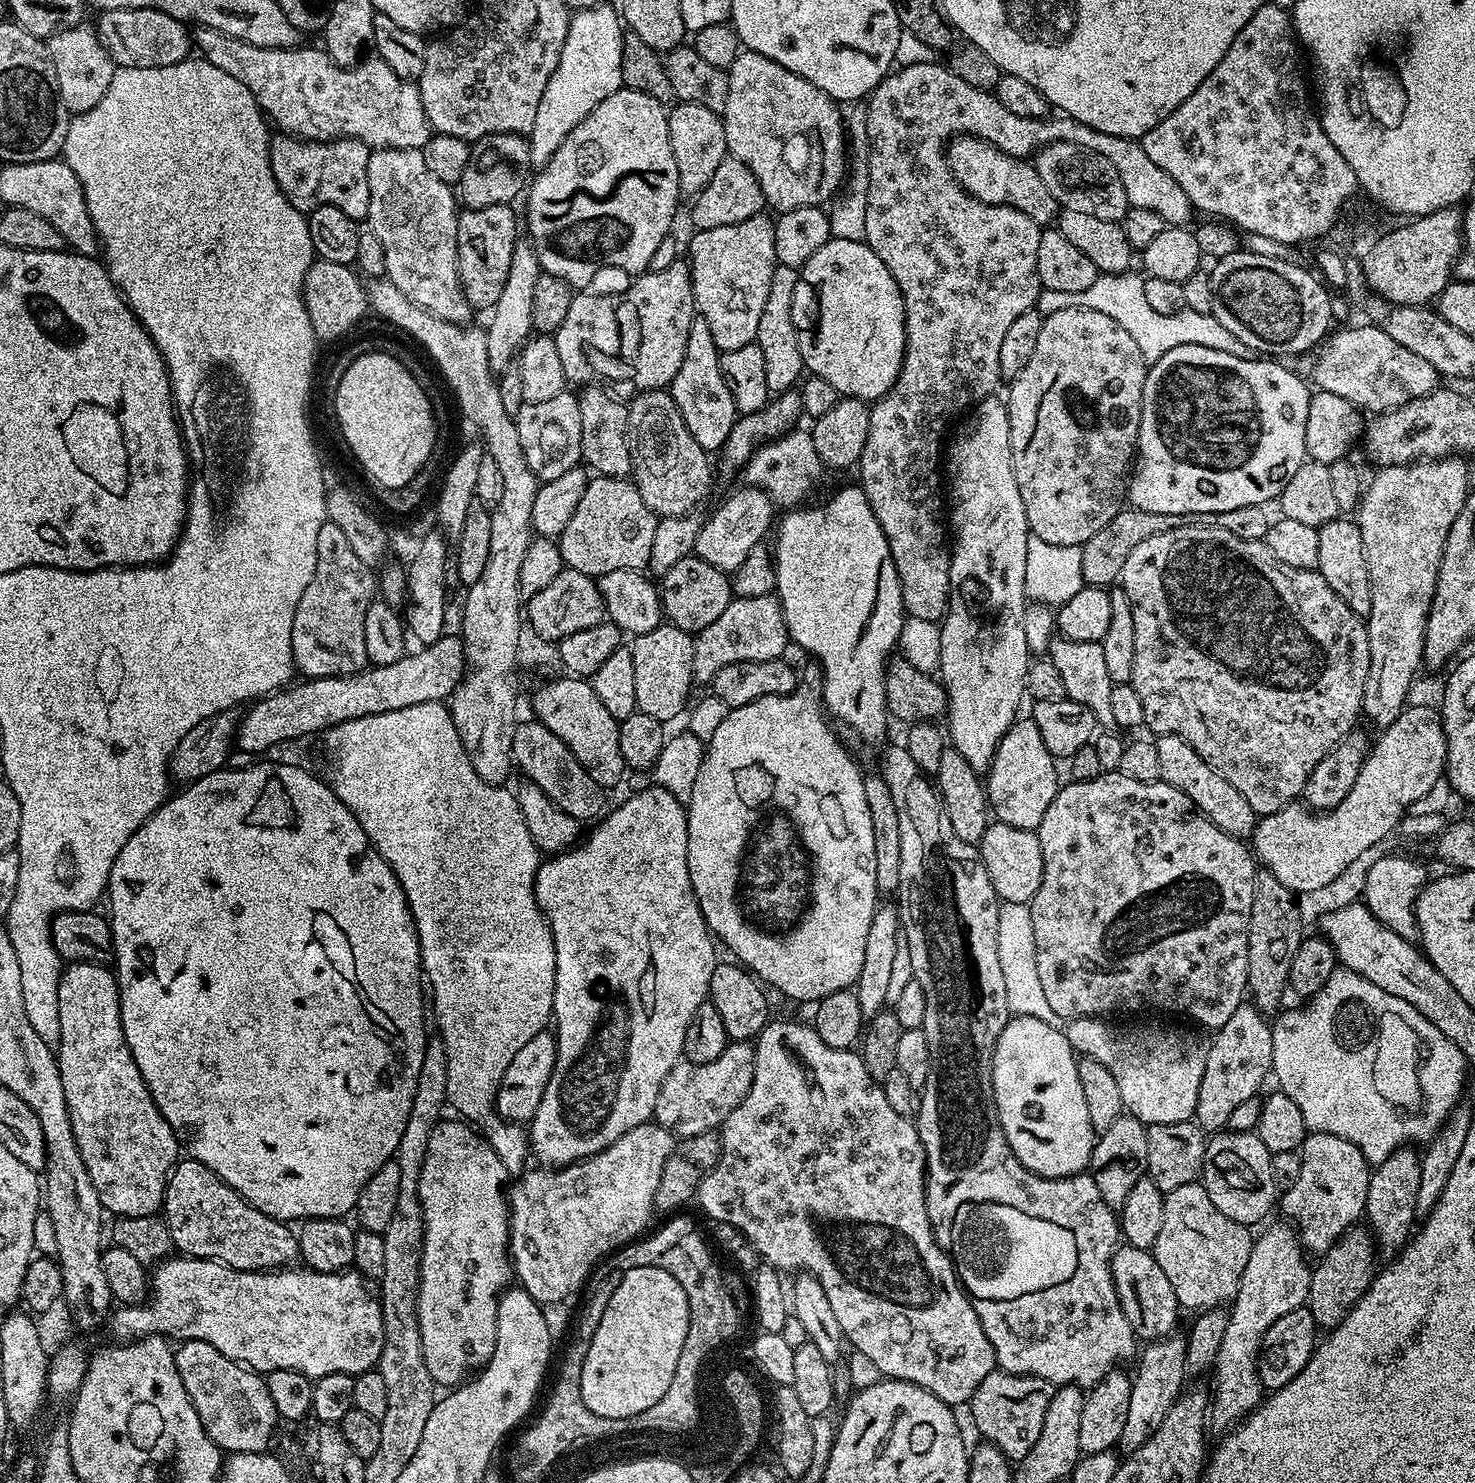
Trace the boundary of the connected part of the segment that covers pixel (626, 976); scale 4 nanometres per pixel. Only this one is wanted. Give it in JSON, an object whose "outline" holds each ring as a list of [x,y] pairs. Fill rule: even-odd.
{"outline":[[[655,786],[647,787],[641,792],[634,793],[633,796],[626,797],[612,813],[609,811],[595,825],[597,828],[589,836],[587,833],[579,843],[569,848],[568,851],[545,859],[541,863],[540,869],[536,871],[534,894],[538,906],[548,919],[548,925],[554,938],[556,974],[552,1020],[554,1021],[556,1038],[556,1065],[550,1074],[550,1082],[542,1094],[542,1102],[538,1102],[538,1110],[530,1121],[530,1152],[535,1159],[536,1156],[540,1159],[537,1161],[541,1165],[553,1170],[559,1170],[576,1163],[578,1160],[587,1160],[589,1156],[606,1150],[606,1146],[618,1142],[618,1138],[622,1138],[622,1134],[634,1130],[634,1126],[642,1126],[653,1119],[658,1102],[658,1090],[662,1090],[662,1082],[666,1078],[666,1074],[670,1074],[674,1065],[681,1063],[684,1056],[686,1030],[690,1026],[698,1006],[708,1000],[710,974],[714,974],[718,963],[718,957],[716,957],[717,941],[708,931],[708,924],[704,921],[704,915],[698,906],[698,898],[694,894],[694,886],[690,886],[688,814],[685,805],[678,798],[674,798],[674,794],[670,794],[666,790]]]}

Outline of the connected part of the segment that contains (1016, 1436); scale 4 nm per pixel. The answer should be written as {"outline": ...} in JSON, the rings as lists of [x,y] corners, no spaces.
{"outline":[[[994,1370],[978,1382],[970,1401],[972,1420],[983,1439],[1002,1450],[1009,1462],[1019,1462],[1034,1450],[1038,1434],[1042,1434],[1042,1422],[1046,1419],[1046,1409],[1050,1406],[1054,1386],[1037,1376],[1019,1376]]]}

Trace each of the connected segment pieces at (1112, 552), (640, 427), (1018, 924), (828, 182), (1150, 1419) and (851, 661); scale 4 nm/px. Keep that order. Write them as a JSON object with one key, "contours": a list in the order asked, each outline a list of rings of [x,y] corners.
{"contours":[[[[1263,504],[1254,506],[1238,506],[1238,510],[1225,512],[1195,512],[1194,514],[1150,514],[1150,510],[1138,510],[1125,507],[1094,538],[1082,545],[1082,578],[1088,586],[1112,586],[1119,581],[1122,566],[1126,566],[1126,557],[1134,551],[1134,546],[1146,542],[1146,538],[1154,538],[1154,534],[1166,534],[1166,530],[1182,530],[1197,528],[1206,530],[1230,530],[1237,538],[1243,540],[1263,540],[1268,533],[1270,523],[1269,509]]],[[[644,390],[628,404],[628,445],[630,446],[630,462],[632,463],[631,479],[634,481],[636,489],[642,494],[642,502],[646,502],[646,506],[650,506],[650,510],[655,512],[657,517],[665,516],[686,516],[697,511],[696,507],[703,502],[708,496],[708,491],[712,488],[712,468],[714,472],[714,464],[710,461],[709,453],[704,451],[702,446],[698,446],[698,442],[694,442],[694,434],[690,434],[690,430],[686,426],[686,422],[682,418],[682,414],[678,410],[678,406],[674,402],[671,391],[668,390]]],[[[1001,903],[998,914],[998,962],[1002,962],[1002,974],[1006,977],[1006,1002],[1012,1016],[1029,1016],[1046,1022],[1046,1026],[1060,1028],[1062,1021],[1054,1009],[1046,1003],[1046,994],[1042,991],[1042,982],[1038,978],[1038,958],[1034,954],[1034,921],[1030,919],[1028,904]]],[[[741,50],[738,58],[734,58],[734,62],[726,71],[728,93],[722,119],[726,130],[728,155],[746,165],[750,174],[758,178],[758,186],[762,186],[765,205],[769,209],[773,208],[773,213],[776,214],[827,205],[841,191],[846,180],[844,120],[840,117],[841,105],[831,100],[822,90],[818,90],[814,82],[798,78],[798,74],[786,70],[786,66],[778,66],[778,62],[757,52]]],[[[1173,1334],[1164,1337],[1163,1340],[1145,1343],[1139,1353],[1139,1360],[1140,1365],[1137,1366],[1136,1372],[1134,1371],[1132,1376],[1126,1426],[1122,1429],[1122,1438],[1118,1445],[1119,1451],[1124,1454],[1137,1452],[1142,1446],[1142,1442],[1146,1442],[1146,1438],[1150,1438],[1150,1434],[1154,1434],[1154,1430],[1158,1430],[1158,1426],[1162,1426],[1166,1414],[1170,1414],[1170,1406],[1174,1406],[1180,1393],[1185,1391],[1184,1376],[1186,1377],[1188,1372],[1186,1339],[1183,1335]]],[[[852,486],[852,488],[844,488],[841,492],[836,492],[832,496],[832,500],[825,502],[821,508],[808,508],[809,506],[800,506],[795,510],[788,510],[783,513],[784,517],[779,517],[778,527],[776,532],[776,548],[774,544],[774,595],[779,600],[782,610],[784,611],[784,625],[788,628],[788,638],[793,645],[797,644],[800,648],[805,648],[814,659],[820,663],[820,668],[824,671],[824,700],[828,703],[828,708],[834,715],[840,716],[840,720],[861,740],[864,744],[876,744],[884,736],[884,731],[887,730],[888,724],[890,725],[890,717],[888,714],[888,703],[886,702],[886,686],[884,685],[884,670],[890,659],[890,657],[897,651],[900,643],[900,635],[902,634],[902,626],[906,619],[906,613],[904,610],[904,598],[902,596],[902,586],[900,585],[900,579],[898,578],[898,570],[894,566],[894,558],[890,554],[888,549],[888,543],[886,542],[886,534],[882,534],[882,526],[878,526],[878,518],[874,518],[874,510],[870,510],[870,502],[866,502],[866,494],[860,489],[859,486]]]]}

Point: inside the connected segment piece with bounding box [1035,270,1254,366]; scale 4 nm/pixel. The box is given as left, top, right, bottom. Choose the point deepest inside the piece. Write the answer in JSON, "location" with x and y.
{"location":[1122,296]}

